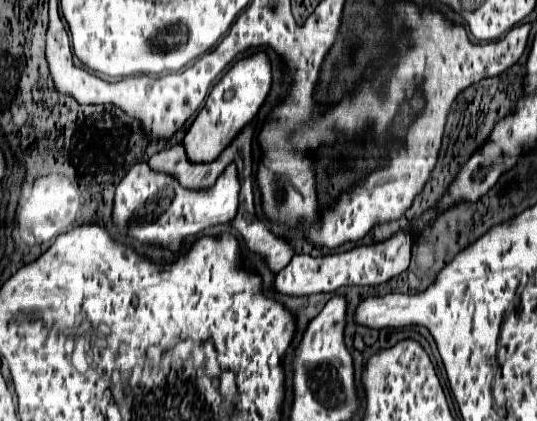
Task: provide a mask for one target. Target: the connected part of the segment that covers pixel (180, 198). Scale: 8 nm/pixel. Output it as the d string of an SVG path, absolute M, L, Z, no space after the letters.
M145 161L135 163L121 179L113 199L113 223L121 239L137 239L141 245L155 245L171 253L179 253L187 243L205 229L229 223L237 211L239 179L235 165L229 165L207 193L187 191L165 173L153 173Z

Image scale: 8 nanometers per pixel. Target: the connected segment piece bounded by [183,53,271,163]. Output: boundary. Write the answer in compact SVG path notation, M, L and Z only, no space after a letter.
M257 53L249 59L235 63L225 73L225 77L213 87L205 101L205 107L197 113L191 127L187 129L183 137L187 159L191 163L215 161L223 153L223 149L227 149L231 141L245 129L245 125L249 125L255 119L269 87L271 87L271 65L265 53Z

